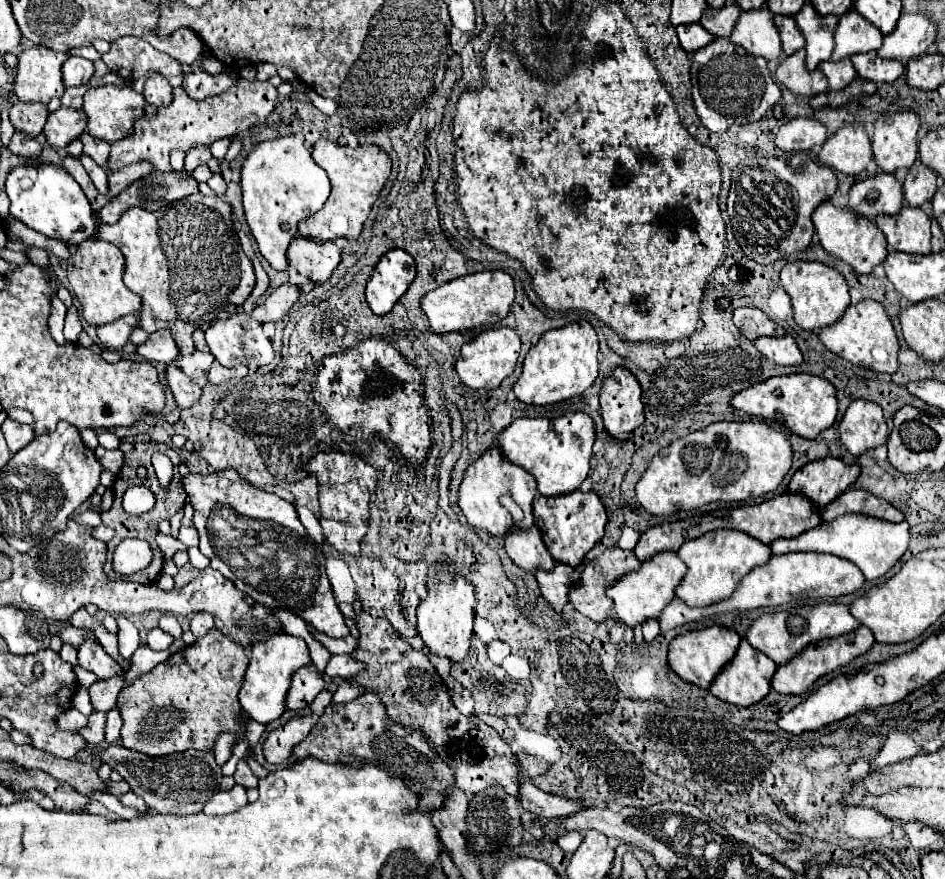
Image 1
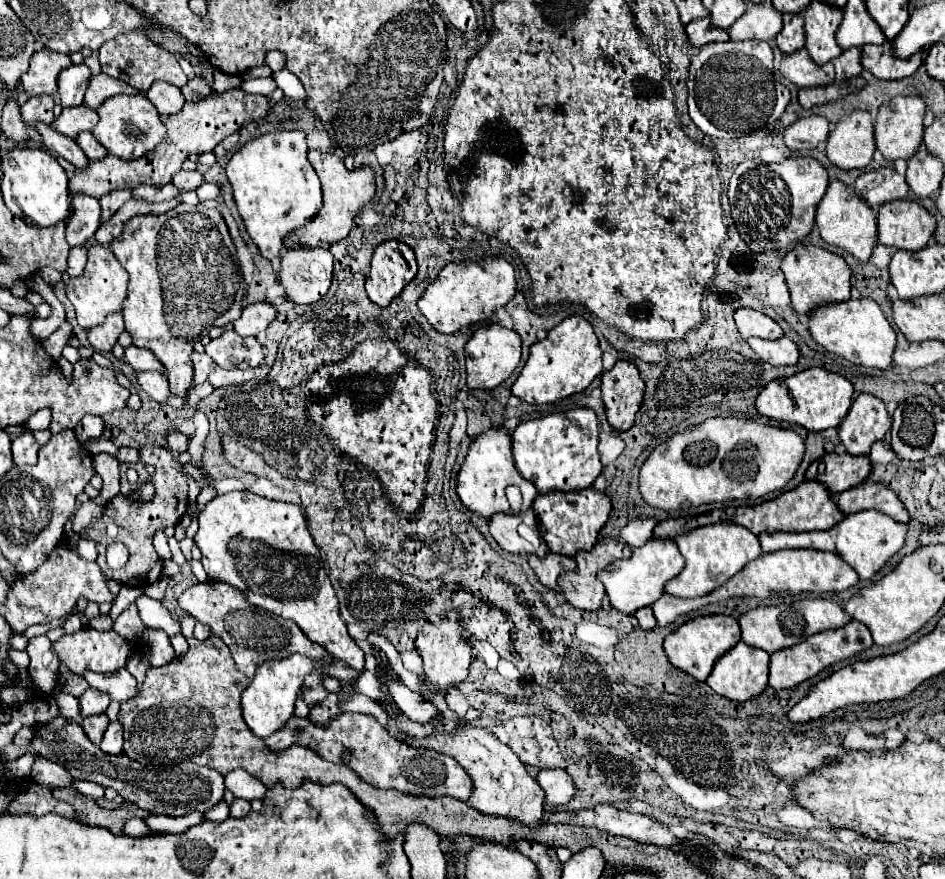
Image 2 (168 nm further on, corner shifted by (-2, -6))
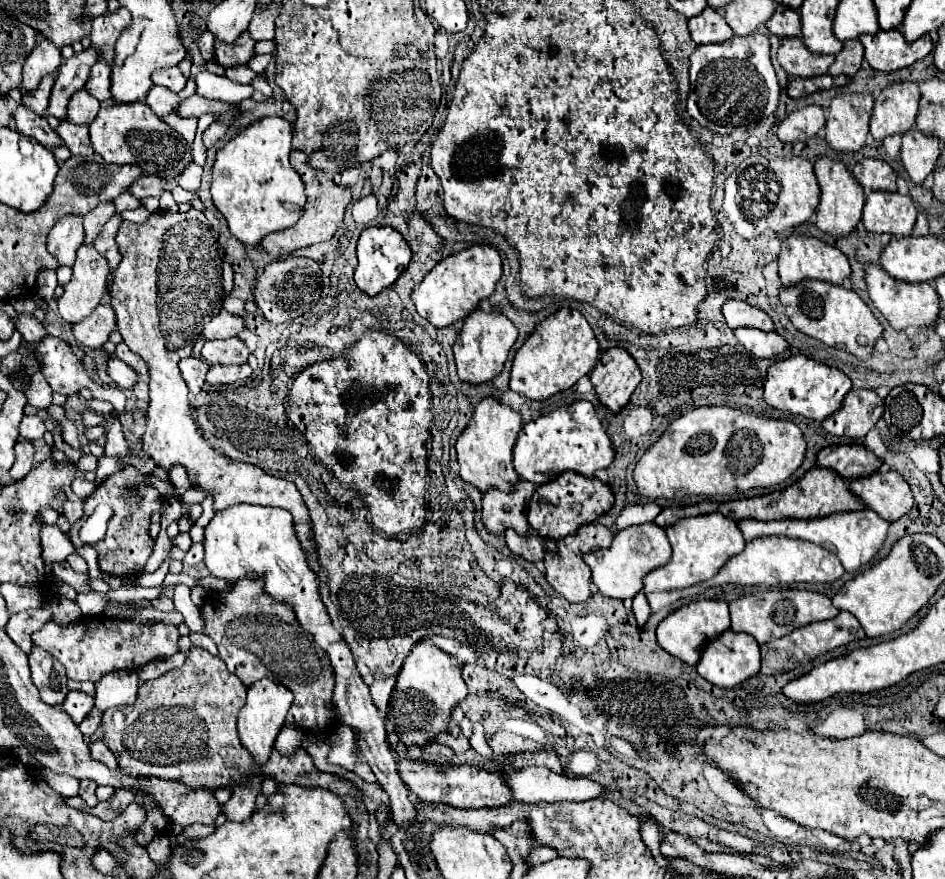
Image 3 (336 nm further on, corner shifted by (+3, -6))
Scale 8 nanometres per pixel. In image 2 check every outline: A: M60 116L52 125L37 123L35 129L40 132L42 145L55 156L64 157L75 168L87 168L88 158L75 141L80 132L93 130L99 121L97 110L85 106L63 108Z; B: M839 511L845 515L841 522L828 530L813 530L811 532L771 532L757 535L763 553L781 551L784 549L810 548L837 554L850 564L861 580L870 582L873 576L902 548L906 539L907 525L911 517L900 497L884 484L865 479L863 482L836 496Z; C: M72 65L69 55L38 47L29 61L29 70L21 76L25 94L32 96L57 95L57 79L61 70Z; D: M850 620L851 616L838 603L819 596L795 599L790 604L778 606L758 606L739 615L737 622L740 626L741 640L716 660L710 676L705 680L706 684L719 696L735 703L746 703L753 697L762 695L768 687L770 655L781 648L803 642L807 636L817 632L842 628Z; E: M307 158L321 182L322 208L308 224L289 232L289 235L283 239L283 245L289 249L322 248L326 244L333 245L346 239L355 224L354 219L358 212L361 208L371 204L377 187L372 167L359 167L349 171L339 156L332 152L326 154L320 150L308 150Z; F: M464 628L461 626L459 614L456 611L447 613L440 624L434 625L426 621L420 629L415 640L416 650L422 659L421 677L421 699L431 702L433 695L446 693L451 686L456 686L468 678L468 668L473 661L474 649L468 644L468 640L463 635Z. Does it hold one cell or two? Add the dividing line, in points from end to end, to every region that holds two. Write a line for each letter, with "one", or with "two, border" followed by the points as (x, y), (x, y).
A: two, border (50, 125), (63, 135), (74, 139)
B: two, border (845, 515), (872, 508), (886, 513), (891, 518), (906, 525)
C: one
D: two, border (741, 640), (751, 646), (759, 647), (769, 655)
E: one
F: one

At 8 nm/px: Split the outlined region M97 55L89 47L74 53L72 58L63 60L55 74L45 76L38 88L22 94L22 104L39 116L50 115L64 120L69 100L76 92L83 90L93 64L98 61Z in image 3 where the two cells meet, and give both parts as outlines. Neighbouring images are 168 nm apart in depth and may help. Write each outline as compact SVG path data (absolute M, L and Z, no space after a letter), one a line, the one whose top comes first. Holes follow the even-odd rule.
M89 47L82 52L74 53L72 58L63 60L57 69L55 81L52 86L50 102L47 105L46 116L54 116L64 120L69 100L76 92L83 90L90 75L90 70L97 62L97 52Z
M49 74L44 77L44 80L41 80L38 88L22 94L22 104L25 105L26 108L29 108L29 111L36 112L39 116L46 117L45 112L47 112L47 105L49 105L50 102L51 90L55 78L55 74Z

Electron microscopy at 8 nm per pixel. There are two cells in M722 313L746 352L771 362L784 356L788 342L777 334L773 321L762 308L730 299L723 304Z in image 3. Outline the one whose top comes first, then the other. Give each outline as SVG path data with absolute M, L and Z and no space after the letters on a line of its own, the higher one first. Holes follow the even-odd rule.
M730 299L722 307L723 317L729 328L757 328L762 332L774 332L775 325L771 318L762 310L742 300Z
M737 328L733 329L733 332L746 352L760 359L776 362L784 356L788 348L788 342L776 331L762 332L757 328Z

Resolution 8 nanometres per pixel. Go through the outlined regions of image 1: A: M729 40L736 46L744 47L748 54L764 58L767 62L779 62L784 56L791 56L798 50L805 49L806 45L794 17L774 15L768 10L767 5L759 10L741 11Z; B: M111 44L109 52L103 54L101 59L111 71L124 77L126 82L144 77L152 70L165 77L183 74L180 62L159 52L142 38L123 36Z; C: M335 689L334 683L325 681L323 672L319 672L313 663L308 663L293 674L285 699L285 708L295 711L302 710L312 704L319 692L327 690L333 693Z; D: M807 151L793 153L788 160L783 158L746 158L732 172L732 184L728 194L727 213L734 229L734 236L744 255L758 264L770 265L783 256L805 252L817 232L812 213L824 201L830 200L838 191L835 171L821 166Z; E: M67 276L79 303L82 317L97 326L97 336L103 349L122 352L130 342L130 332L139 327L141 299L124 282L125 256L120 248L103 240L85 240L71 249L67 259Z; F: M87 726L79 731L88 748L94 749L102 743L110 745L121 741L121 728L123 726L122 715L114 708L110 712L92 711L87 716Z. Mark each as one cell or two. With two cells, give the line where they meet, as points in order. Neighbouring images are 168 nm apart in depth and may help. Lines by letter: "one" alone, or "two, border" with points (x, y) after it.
A: two, border (774, 15), (772, 20), (778, 32), (781, 50), (784, 55)
B: one
C: one
D: one
E: two, border (138, 313), (128, 313), (122, 317), (114, 318), (108, 323), (101, 323), (97, 327)
F: two, border (107, 713), (104, 723), (105, 741)

